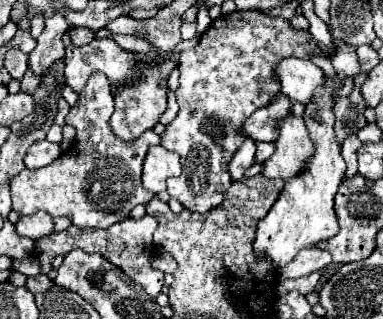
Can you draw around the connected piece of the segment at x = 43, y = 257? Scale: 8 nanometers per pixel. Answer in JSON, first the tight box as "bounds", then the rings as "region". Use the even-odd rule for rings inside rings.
{"bounds":[33,215,163,299],"region":[[[145,215],[141,219],[125,219],[123,223],[117,223],[109,229],[77,229],[75,225],[71,225],[67,231],[61,233],[49,233],[45,237],[39,237],[35,241],[35,249],[33,249],[33,257],[39,261],[41,273],[47,275],[53,267],[51,261],[57,255],[65,255],[73,249],[83,249],[85,253],[93,255],[101,255],[105,257],[109,263],[113,263],[115,267],[119,267],[135,285],[143,287],[143,291],[155,299],[163,287],[163,273],[151,269],[151,255],[153,255],[153,231],[157,229],[157,221],[151,215]]]}

